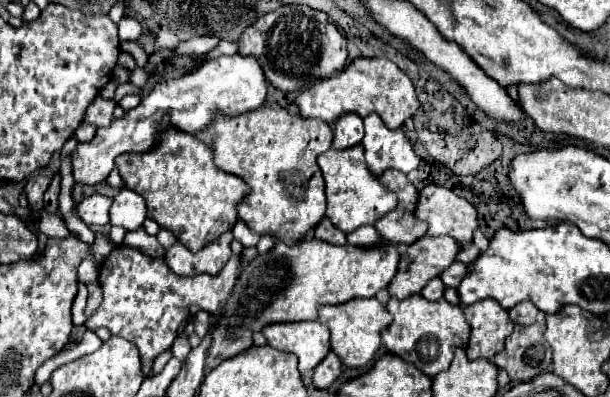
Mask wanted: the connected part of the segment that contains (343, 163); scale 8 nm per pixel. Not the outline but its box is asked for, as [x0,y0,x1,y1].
[318,144,396,234]

